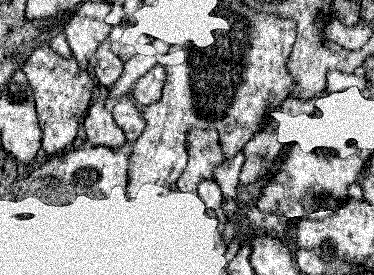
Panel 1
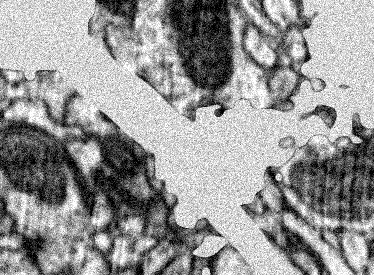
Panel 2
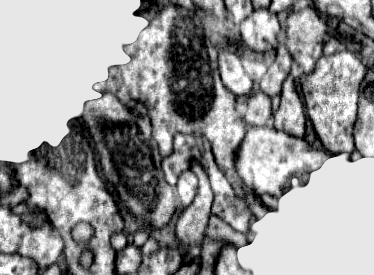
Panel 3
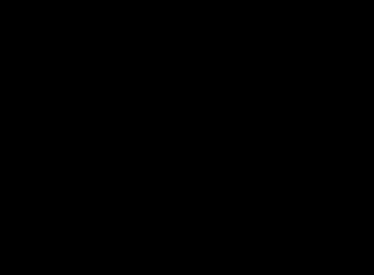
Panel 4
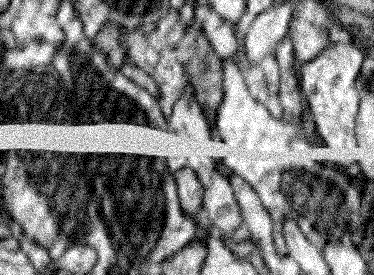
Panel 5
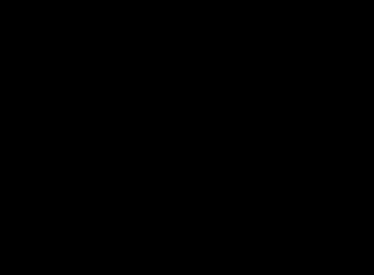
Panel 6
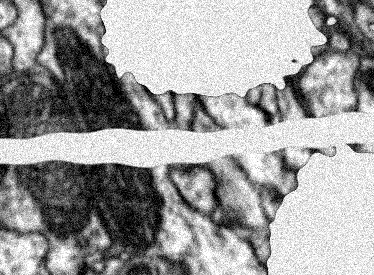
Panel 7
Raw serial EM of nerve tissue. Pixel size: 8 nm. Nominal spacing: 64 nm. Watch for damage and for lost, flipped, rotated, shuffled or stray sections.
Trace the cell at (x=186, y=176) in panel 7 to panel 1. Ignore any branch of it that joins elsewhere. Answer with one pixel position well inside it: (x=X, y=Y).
(x=209, y=196)

